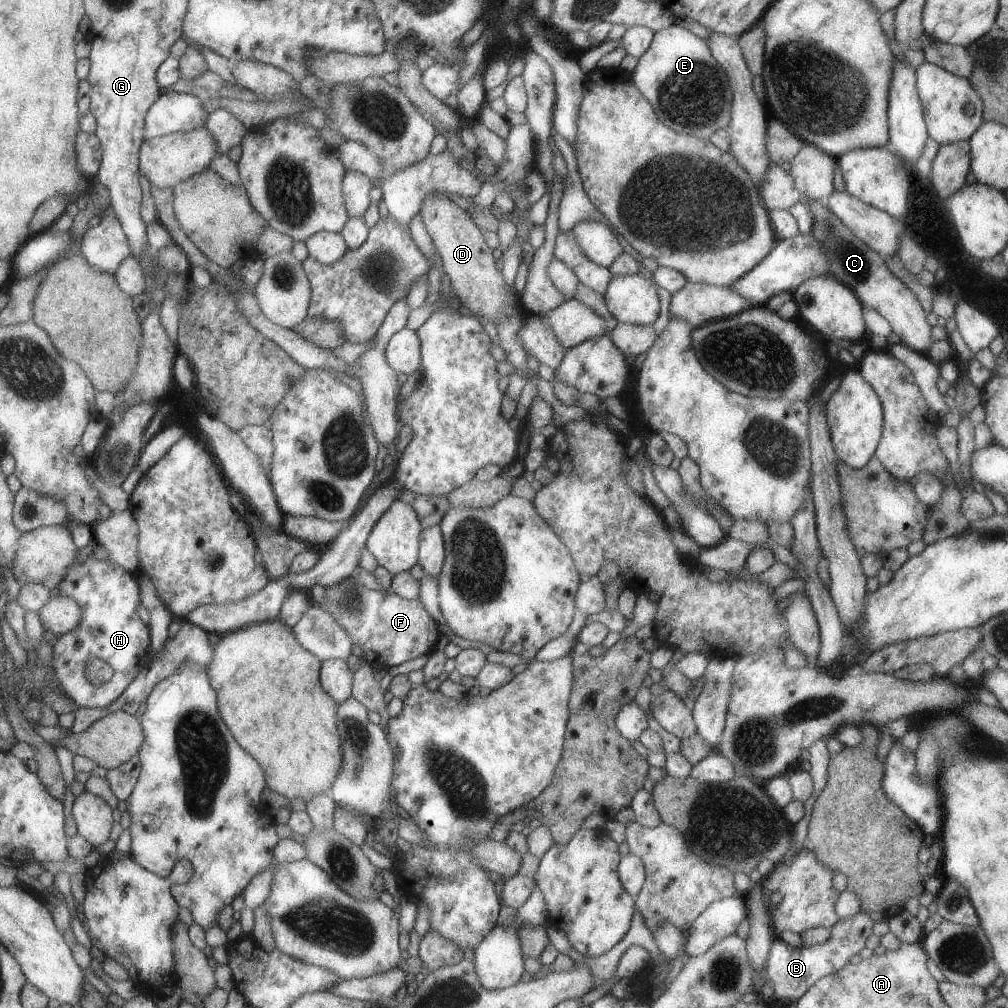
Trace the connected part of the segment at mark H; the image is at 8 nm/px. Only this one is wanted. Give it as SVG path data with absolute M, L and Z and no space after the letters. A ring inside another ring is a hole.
M77 553L67 564L66 572L54 592L75 600L79 606L79 624L69 632L56 636L51 646L51 668L65 695L77 707L105 708L123 692L137 672L147 666L150 651L148 626L137 616L140 594L135 575L113 564L111 560L96 559L88 554L83 562L77 562ZM100 658L109 663L113 676L105 684L93 686L86 678L85 663Z

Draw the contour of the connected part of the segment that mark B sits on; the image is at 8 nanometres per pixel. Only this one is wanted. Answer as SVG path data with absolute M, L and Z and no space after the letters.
M859 911L847 918L838 919L829 928L830 936L828 939L823 941L823 944L811 947L791 947L774 935L765 965L766 978L771 982L771 988L773 988L772 998L774 1000L787 998L787 1000L794 1002L814 982L843 968L848 964L851 956L865 947L865 940L872 933L873 923L874 921L871 920L869 914L864 911Z

